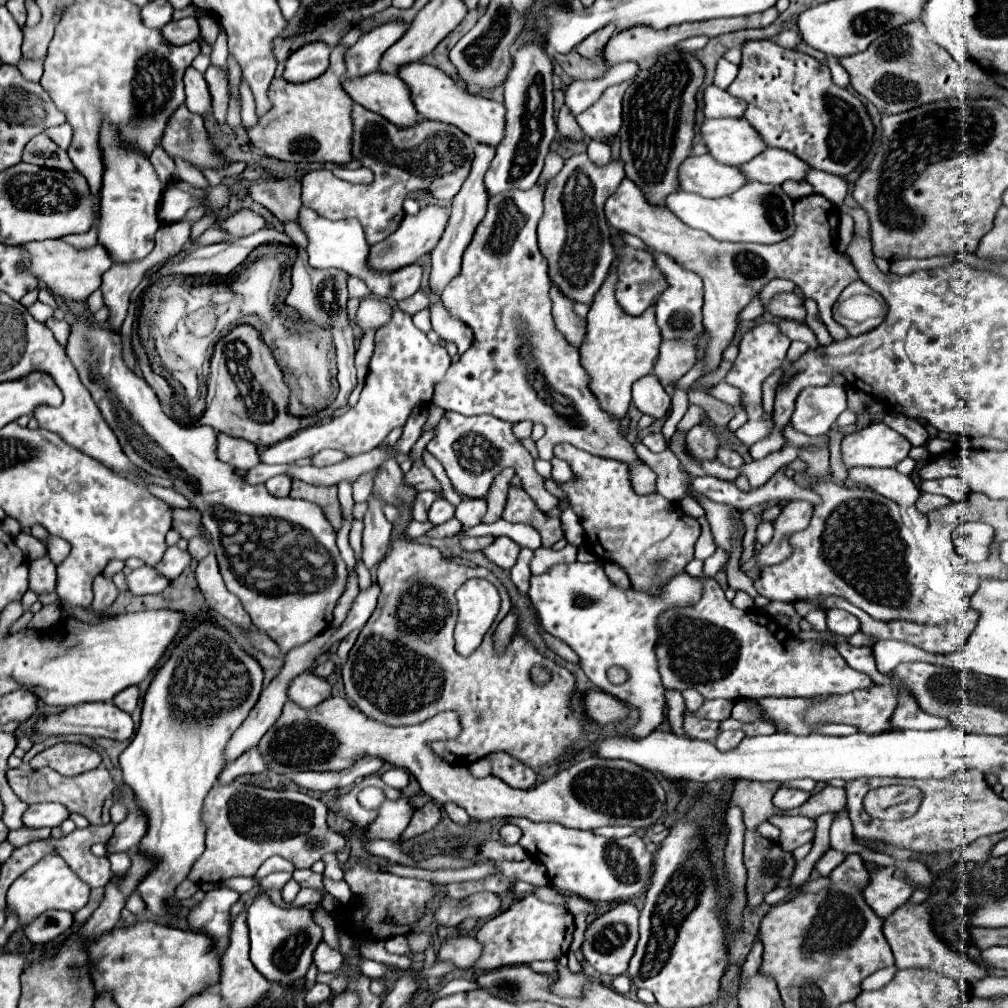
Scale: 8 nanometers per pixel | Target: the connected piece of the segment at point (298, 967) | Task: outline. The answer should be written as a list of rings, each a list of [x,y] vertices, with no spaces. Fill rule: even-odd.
[[[274,872],[260,880],[260,892],[248,908],[248,928],[250,928],[250,960],[260,974],[270,982],[292,984],[302,978],[312,964],[314,948],[322,942],[322,928],[314,922],[314,910],[308,906],[276,906],[266,894],[272,888],[284,888],[292,878],[290,872]]]

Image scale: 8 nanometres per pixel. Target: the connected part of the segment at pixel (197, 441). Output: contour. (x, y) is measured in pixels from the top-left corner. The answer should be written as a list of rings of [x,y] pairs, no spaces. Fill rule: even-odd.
[[[82,318],[72,326],[66,354],[104,420],[116,432],[130,462],[150,474],[172,480],[174,490],[186,496],[190,506],[202,514],[202,524],[212,534],[226,588],[240,598],[252,624],[264,630],[282,652],[290,652],[324,632],[332,622],[332,610],[344,592],[348,572],[336,548],[336,530],[320,506],[308,500],[276,498],[264,486],[248,484],[232,466],[220,462],[216,456],[218,432],[210,426],[184,426],[168,416],[146,380],[138,378],[122,362],[120,334],[104,326],[92,326]],[[220,510],[268,522],[266,526],[262,524],[264,538],[254,536],[256,544],[250,538],[240,548],[236,562],[222,546]],[[254,546],[264,548],[264,552],[254,552]]]

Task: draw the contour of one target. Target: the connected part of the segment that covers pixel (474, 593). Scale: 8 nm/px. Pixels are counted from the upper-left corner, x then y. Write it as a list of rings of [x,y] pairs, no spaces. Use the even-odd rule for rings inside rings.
[[[468,580],[458,592],[458,624],[454,630],[455,648],[463,656],[470,655],[480,646],[486,630],[498,614],[498,590],[486,580]]]

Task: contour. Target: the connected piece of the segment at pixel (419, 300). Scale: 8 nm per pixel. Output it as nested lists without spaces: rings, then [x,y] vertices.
[[[420,288],[414,296],[398,302],[398,308],[400,308],[402,312],[410,314],[410,316],[414,316],[416,312],[420,312],[420,310],[424,310],[424,308],[428,308],[428,306],[430,306],[430,298],[428,298],[428,292],[426,292],[424,288]]]

